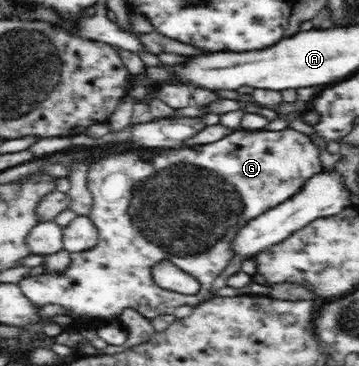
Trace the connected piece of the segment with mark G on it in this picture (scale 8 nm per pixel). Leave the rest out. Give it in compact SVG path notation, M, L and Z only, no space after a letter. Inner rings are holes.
M287 129L287 131L241 130L231 133L229 137L225 137L225 139L221 139L221 141L209 143L209 145L195 145L195 147L187 147L187 149L185 149L185 147L145 148L115 155L106 154L103 157L105 157L105 159L99 159L99 161L95 161L95 163L91 163L91 165L84 166L87 175L86 185L93 200L87 217L95 224L98 231L98 242L96 246L89 251L70 253L71 263L62 273L26 276L17 283L24 295L30 299L30 302L34 303L35 306L41 308L43 305L47 305L47 303L53 303L53 305L61 305L61 307L65 307L67 311L71 311L71 315L77 319L79 327L91 327L91 323L87 323L87 319L89 319L89 321L101 321L101 319L103 319L103 321L111 321L111 319L117 319L117 317L121 315L121 311L127 309L127 307L137 309L137 311L139 311L143 317L147 317L147 319L153 319L153 317L163 315L163 313L169 313L169 315L171 315L173 309L179 307L179 305L197 306L201 302L211 299L213 296L211 292L213 279L227 267L229 259L234 256L230 255L231 249L229 245L231 245L235 233L237 233L239 229L242 229L247 221L251 221L251 219L266 213L280 203L291 199L296 193L301 191L301 188L309 179L322 171L321 162L319 160L319 146L314 143L313 138L305 133L289 129ZM163 260L171 261L171 263L174 263L179 269L185 271L185 273L193 275L200 283L199 293L195 293L195 295L183 295L182 293L163 291L163 289L159 288L151 277L151 269L156 263Z

